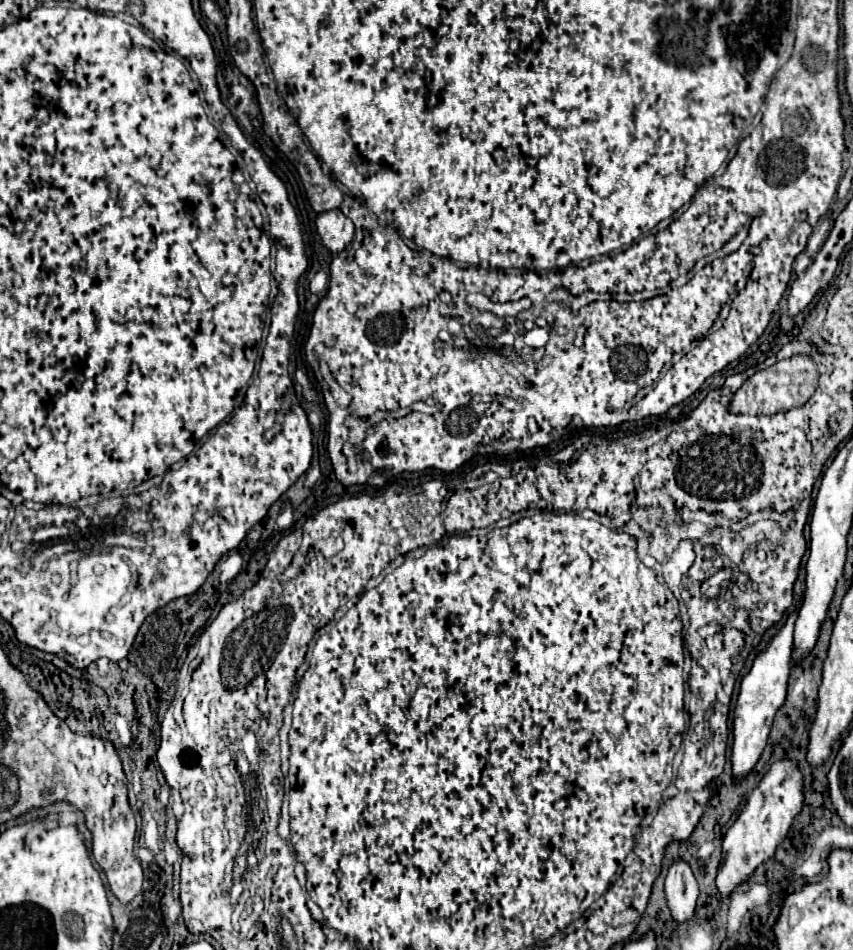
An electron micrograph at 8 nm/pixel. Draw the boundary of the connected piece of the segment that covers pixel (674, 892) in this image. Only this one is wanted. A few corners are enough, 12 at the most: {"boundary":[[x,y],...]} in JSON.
{"boundary":[[676,859],[666,875],[672,917],[694,915],[698,883],[686,861]]}

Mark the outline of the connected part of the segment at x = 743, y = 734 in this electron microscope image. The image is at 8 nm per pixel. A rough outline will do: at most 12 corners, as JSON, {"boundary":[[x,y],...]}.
{"boundary":[[794,613],[742,677],[732,771],[766,747],[792,671]]}

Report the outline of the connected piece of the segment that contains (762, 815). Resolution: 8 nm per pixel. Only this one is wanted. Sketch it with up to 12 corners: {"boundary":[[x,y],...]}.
{"boundary":[[794,759],[770,765],[724,835],[728,897],[774,857],[804,803]]}

